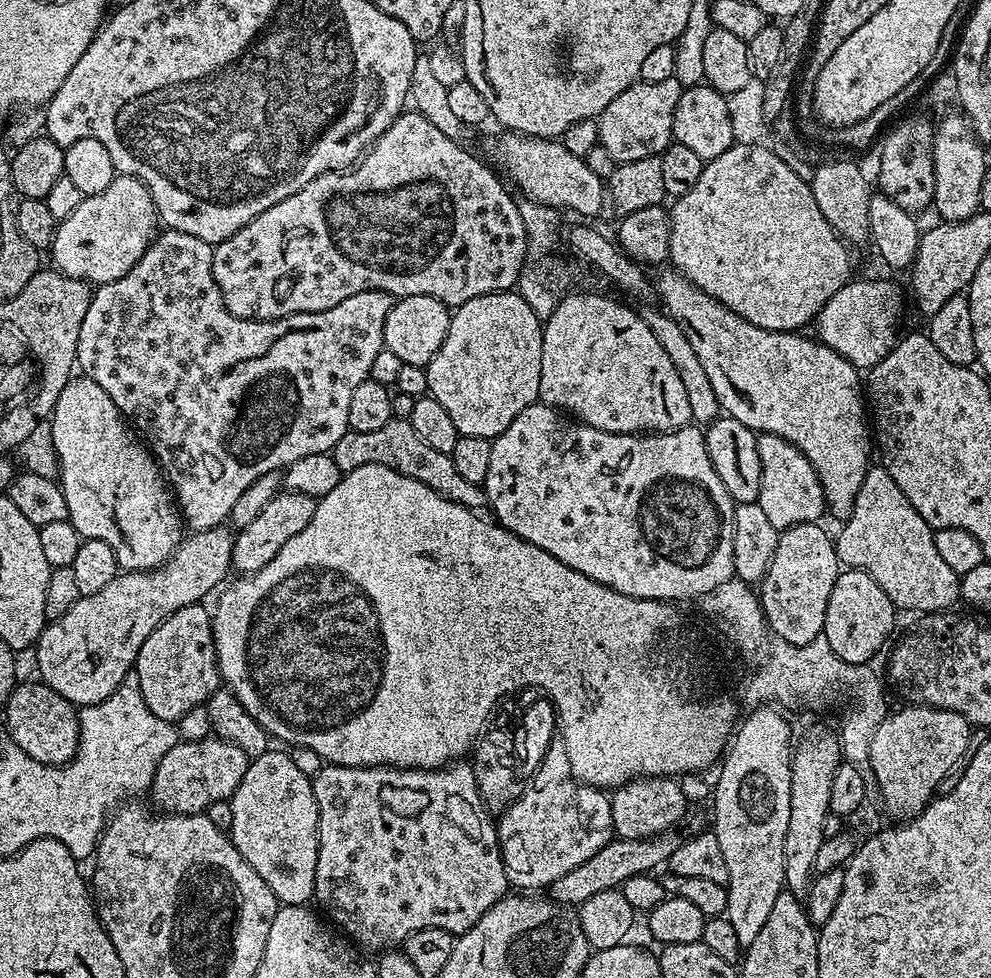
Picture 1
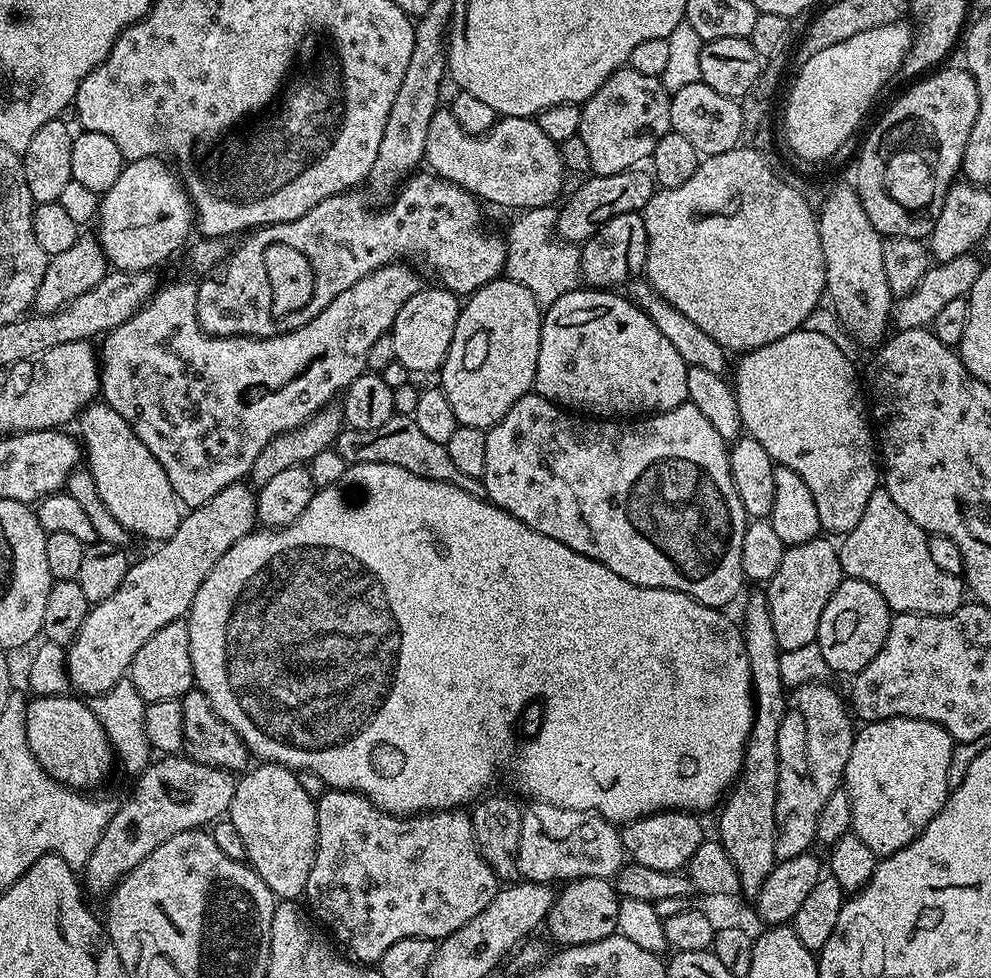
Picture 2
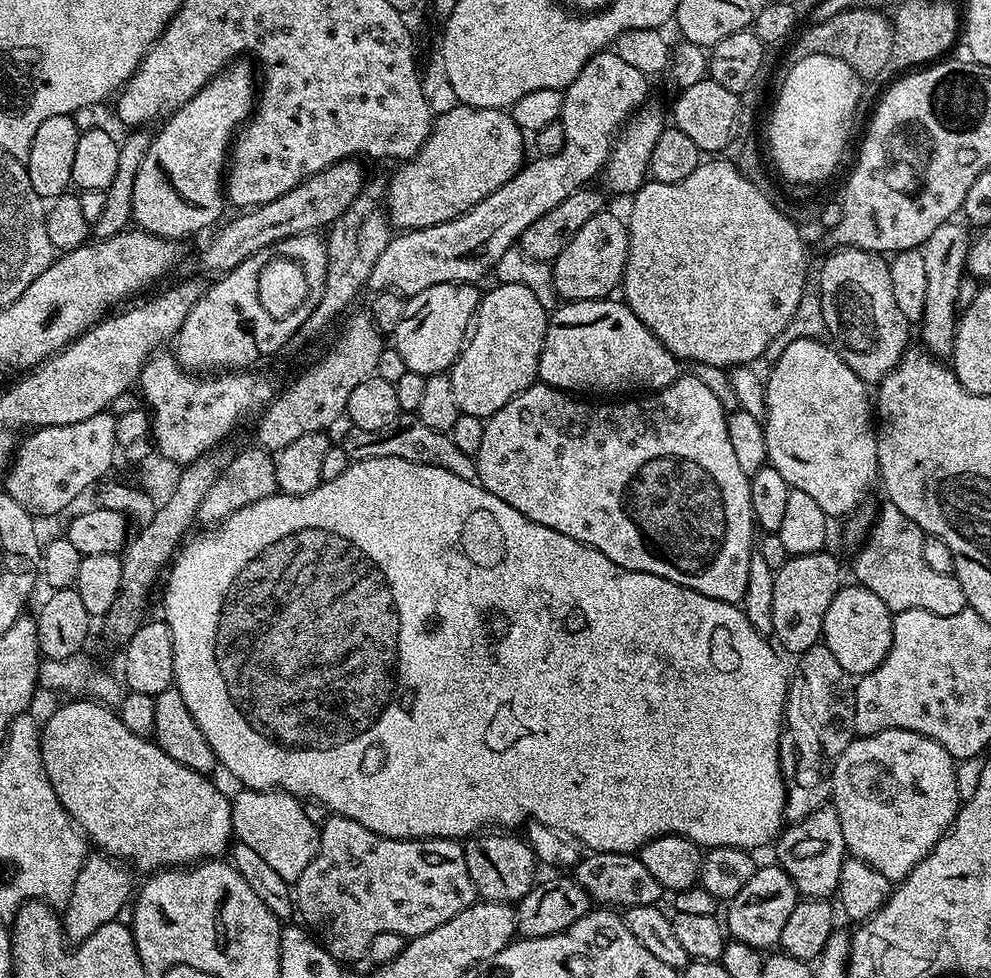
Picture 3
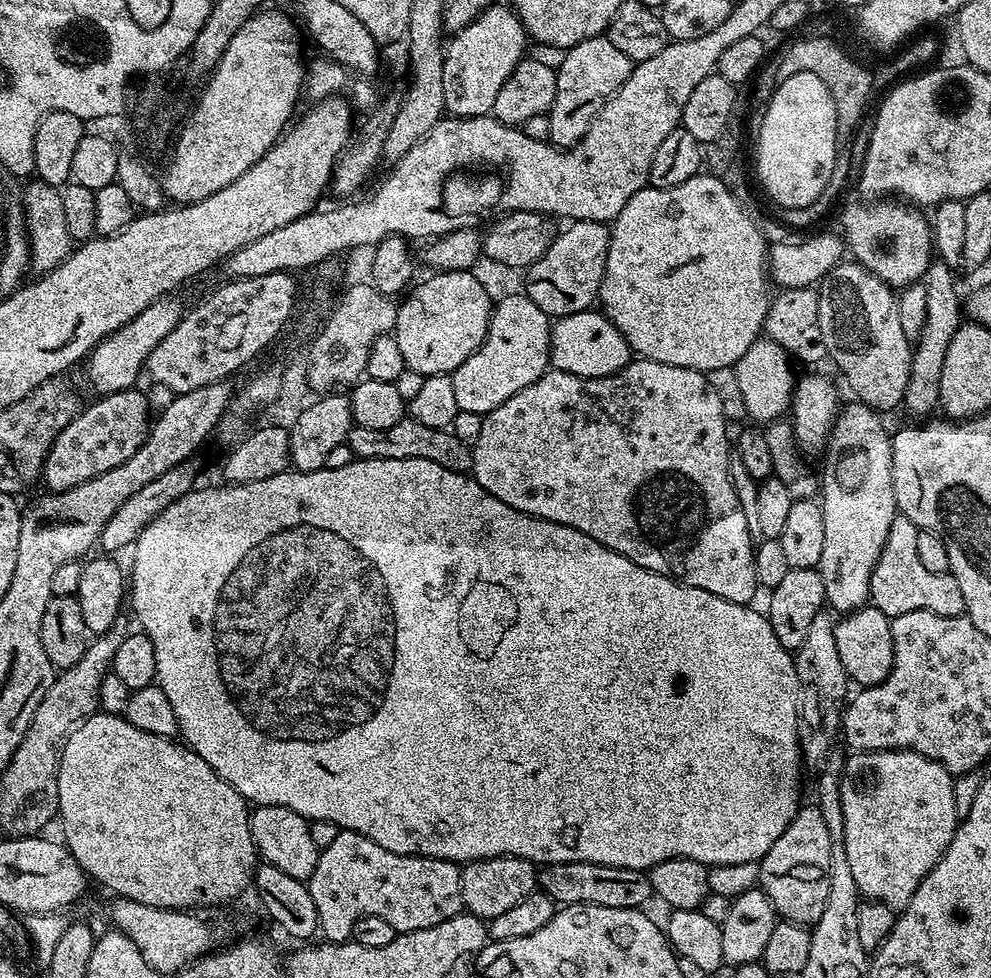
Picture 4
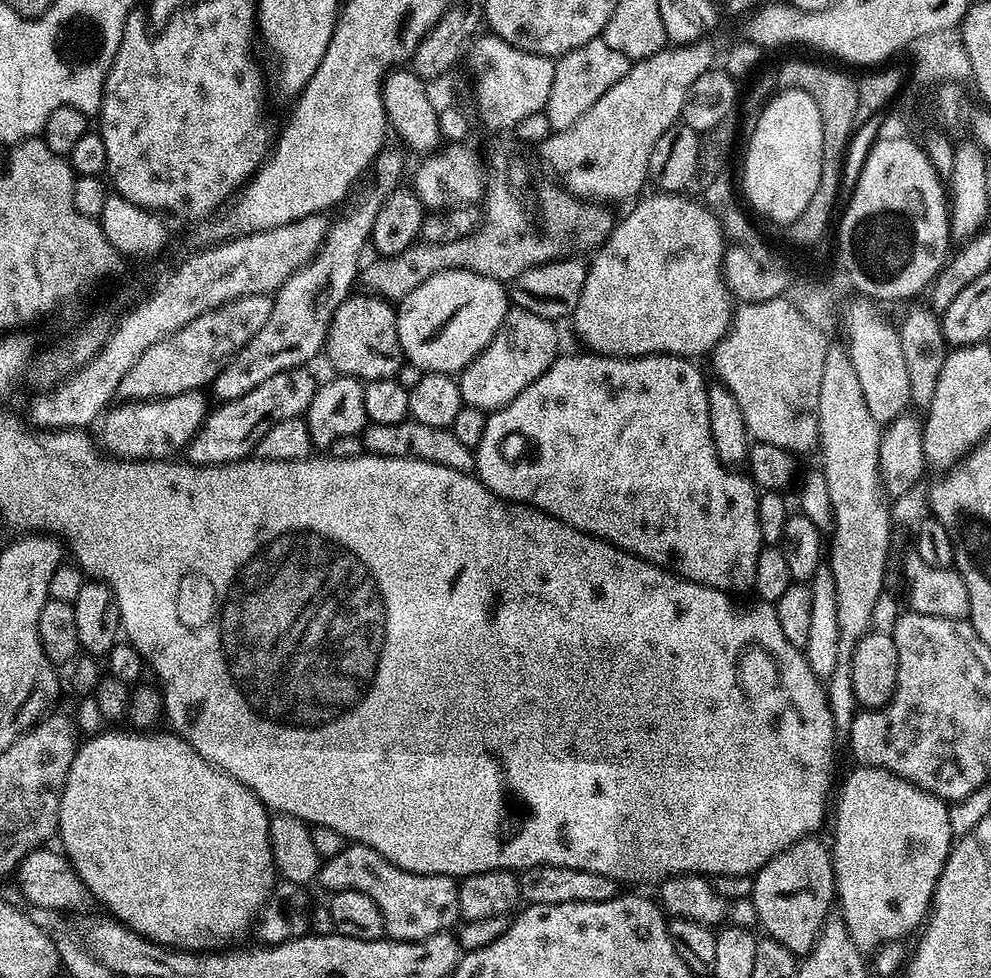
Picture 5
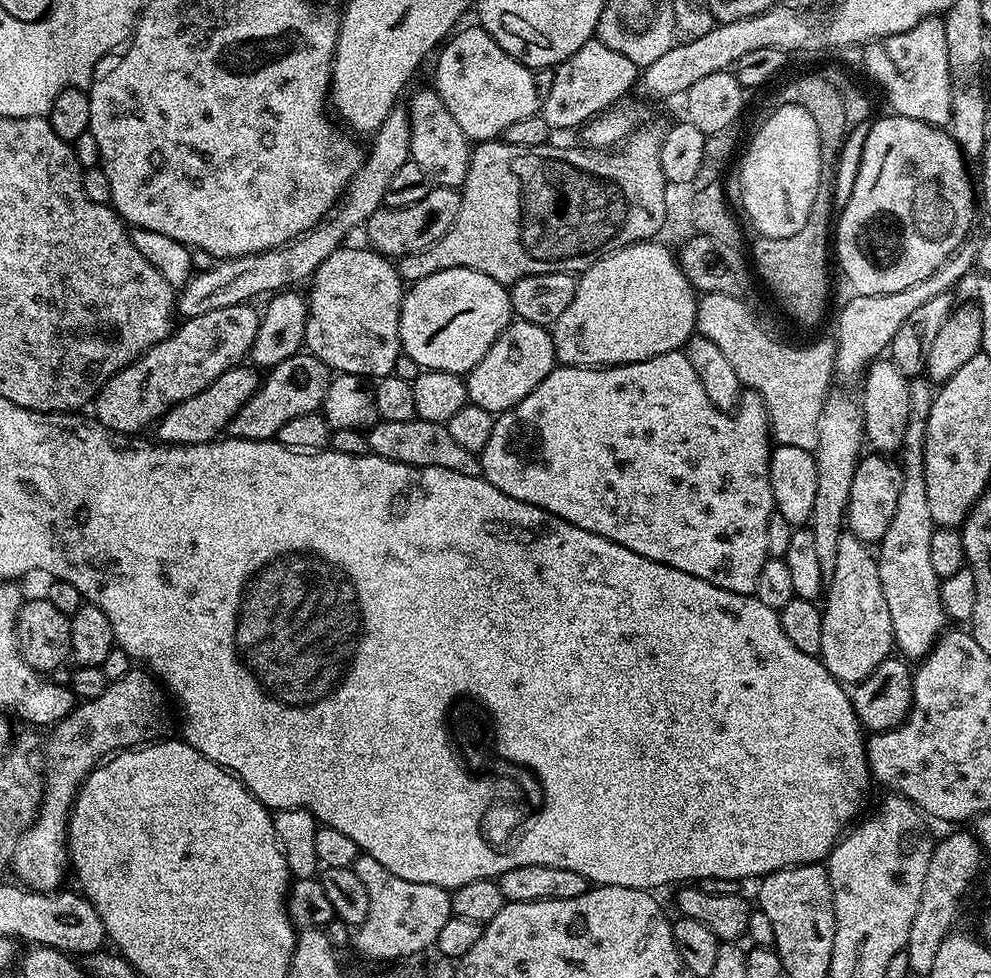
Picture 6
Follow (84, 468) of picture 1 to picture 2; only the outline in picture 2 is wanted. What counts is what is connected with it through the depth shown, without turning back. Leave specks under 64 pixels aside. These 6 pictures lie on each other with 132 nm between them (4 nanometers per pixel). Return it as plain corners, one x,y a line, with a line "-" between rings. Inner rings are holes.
93,402
89,404
80,413
79,424
78,436
82,441
86,468
88,464
88,472
92,475
92,484
96,487
96,496
104,503
105,510
126,531
133,532
136,536
145,536
148,540
156,540
152,542
169,540
174,534
174,530
178,530
180,525
182,505
176,496
174,486
170,486
170,478
166,478
166,470
162,470
158,458
154,458
154,454
150,454
150,450
146,450
146,446
142,446
138,434
134,434
134,430
126,422
126,418
122,418
122,414
118,414
118,410
114,410
106,403

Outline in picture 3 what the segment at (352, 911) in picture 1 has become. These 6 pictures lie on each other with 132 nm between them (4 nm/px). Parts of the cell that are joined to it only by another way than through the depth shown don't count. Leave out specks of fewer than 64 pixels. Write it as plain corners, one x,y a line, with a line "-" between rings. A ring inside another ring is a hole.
332,814
327,818
329,820
322,824
319,829
318,850
314,854
310,866
306,866
306,870
302,870
302,874
294,882
294,899
298,916
305,920
303,923
309,929
311,929
310,927
313,928
311,931
318,937
319,943
335,960
349,962
348,960
361,959
363,961
368,955
368,947
370,942
374,942
375,935
389,932
390,934
402,934
406,938
411,938
422,934
430,934
430,930
442,926
442,922
450,922
450,918
454,918
454,914
462,914
462,910
466,910
471,904
477,903
476,887
470,878
470,870
466,870
466,854
464,853
464,844
460,840
395,840
394,838
374,834
374,830
366,830
366,826
362,826
345,816

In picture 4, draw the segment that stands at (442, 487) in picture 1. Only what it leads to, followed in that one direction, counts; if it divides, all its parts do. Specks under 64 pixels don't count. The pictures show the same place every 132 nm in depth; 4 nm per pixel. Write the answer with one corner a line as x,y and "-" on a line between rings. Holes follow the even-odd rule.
405,418
394,422
386,430
366,430
352,427
346,443
350,446
353,457
357,460
405,460
406,458
426,458
446,466
446,470
467,473
472,466
472,450
469,445
458,442
453,432
446,428
422,426
422,422

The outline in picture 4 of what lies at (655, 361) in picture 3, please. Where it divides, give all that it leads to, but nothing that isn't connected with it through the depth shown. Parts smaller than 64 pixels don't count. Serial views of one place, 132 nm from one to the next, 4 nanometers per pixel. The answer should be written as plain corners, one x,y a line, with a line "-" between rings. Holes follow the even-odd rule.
589,310
559,317
552,324
548,359
557,372
578,374
582,378
602,378
622,370
633,359
632,347
622,338
600,310

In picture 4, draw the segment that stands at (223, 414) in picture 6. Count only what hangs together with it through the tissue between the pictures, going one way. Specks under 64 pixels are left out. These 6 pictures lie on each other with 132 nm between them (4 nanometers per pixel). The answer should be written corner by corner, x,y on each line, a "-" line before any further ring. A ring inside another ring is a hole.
133,386
121,392
112,392
108,396
100,396
92,405
81,407
76,417
69,422
66,430
54,438
54,442
48,451
48,457
44,459
44,471
42,484
45,484
49,493
65,492
82,482
90,482
98,474
106,474
106,470
114,470
114,466
122,466
126,458
134,455
144,445
144,437
150,431
150,416
148,420
148,400
139,392
139,387

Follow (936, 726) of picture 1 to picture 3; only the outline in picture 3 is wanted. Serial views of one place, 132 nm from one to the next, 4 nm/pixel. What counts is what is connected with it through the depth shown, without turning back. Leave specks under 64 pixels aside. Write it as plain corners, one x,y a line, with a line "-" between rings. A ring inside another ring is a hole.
897,728
882,730
878,734
856,736
852,739
850,746
846,746
846,750
842,750
842,754
832,765
832,794
830,797
830,803
838,810
838,822
842,822
842,838
846,838
848,852
855,859
874,866
874,870
878,870
878,874
886,874
886,878
890,881
899,882
910,875
914,866
918,866
918,862
925,860
930,854
930,850
934,850
936,843
946,835
956,820
956,813
960,811
962,801
956,789
956,765
957,761
953,760
949,752
942,750
942,746
938,746
938,742
934,742
922,734
914,734
910,730
898,730

